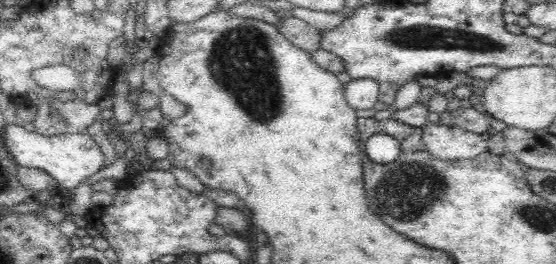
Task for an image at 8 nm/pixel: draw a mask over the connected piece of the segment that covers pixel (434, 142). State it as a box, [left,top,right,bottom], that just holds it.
[422,124,487,160]

